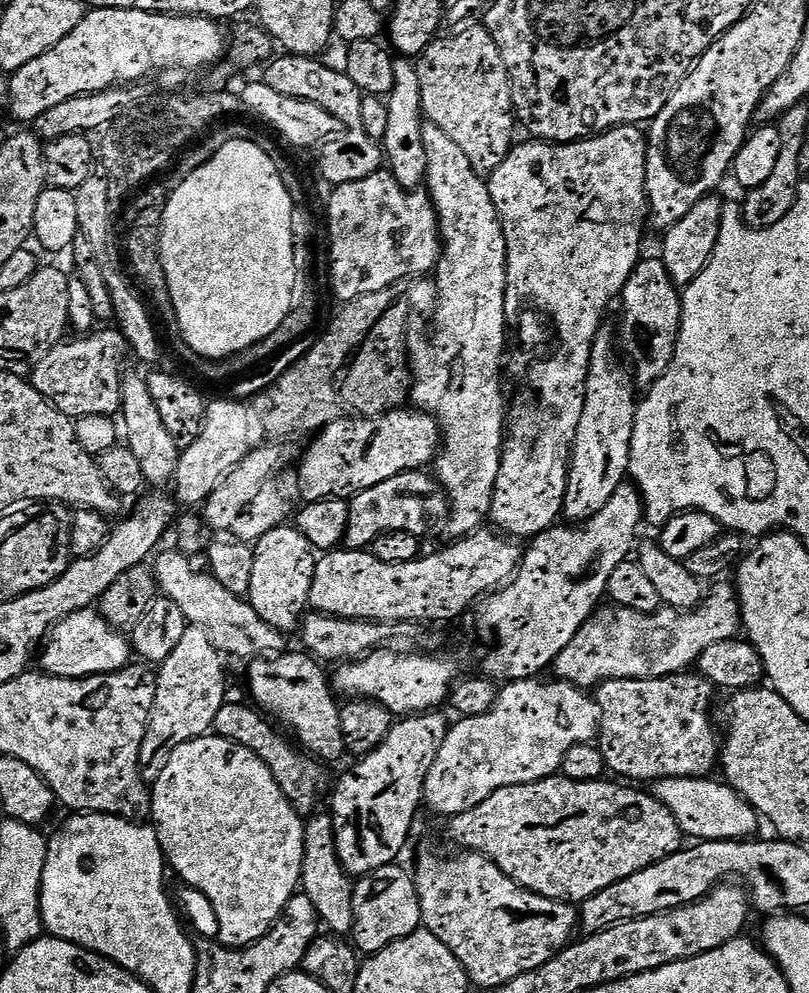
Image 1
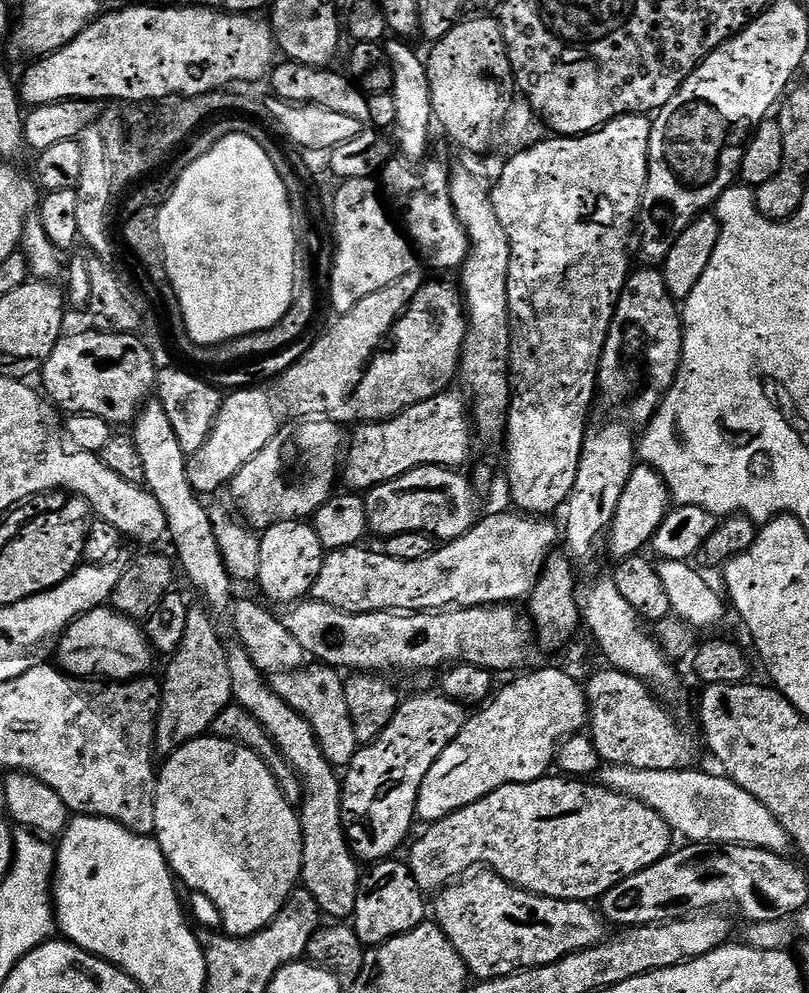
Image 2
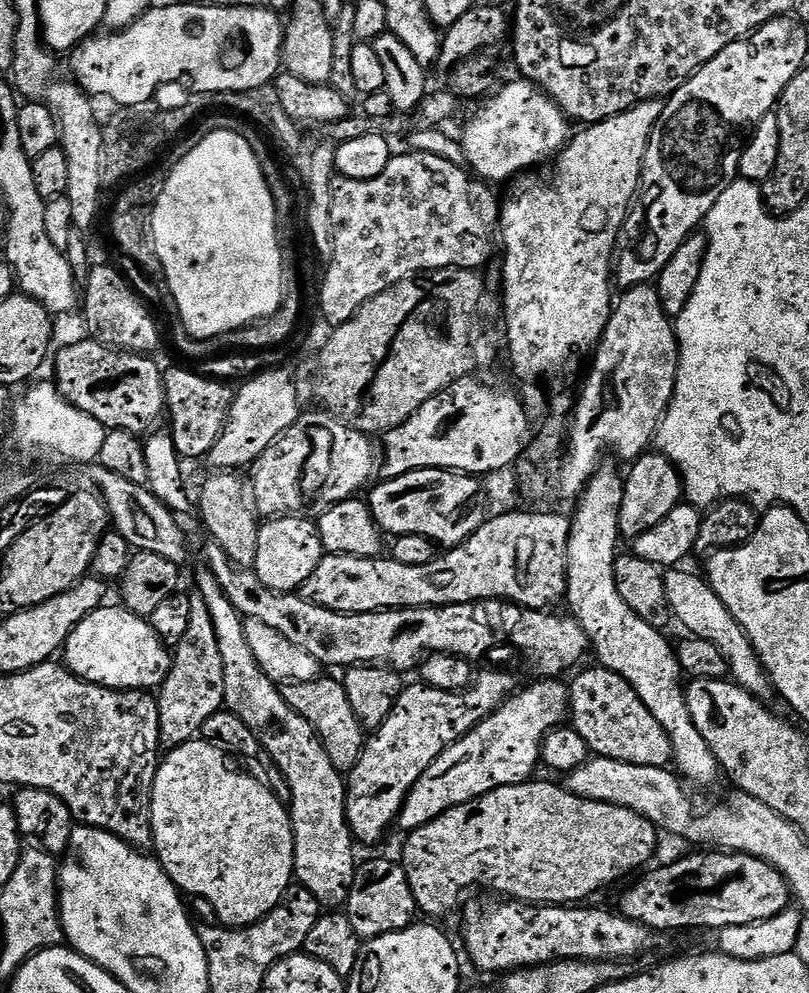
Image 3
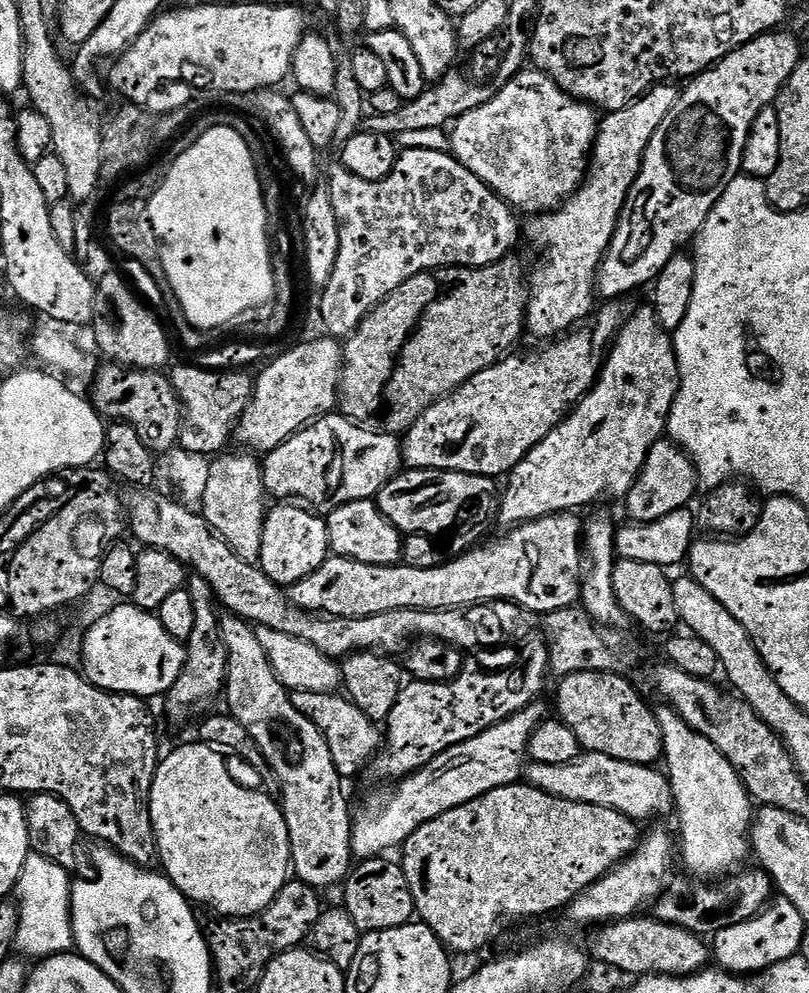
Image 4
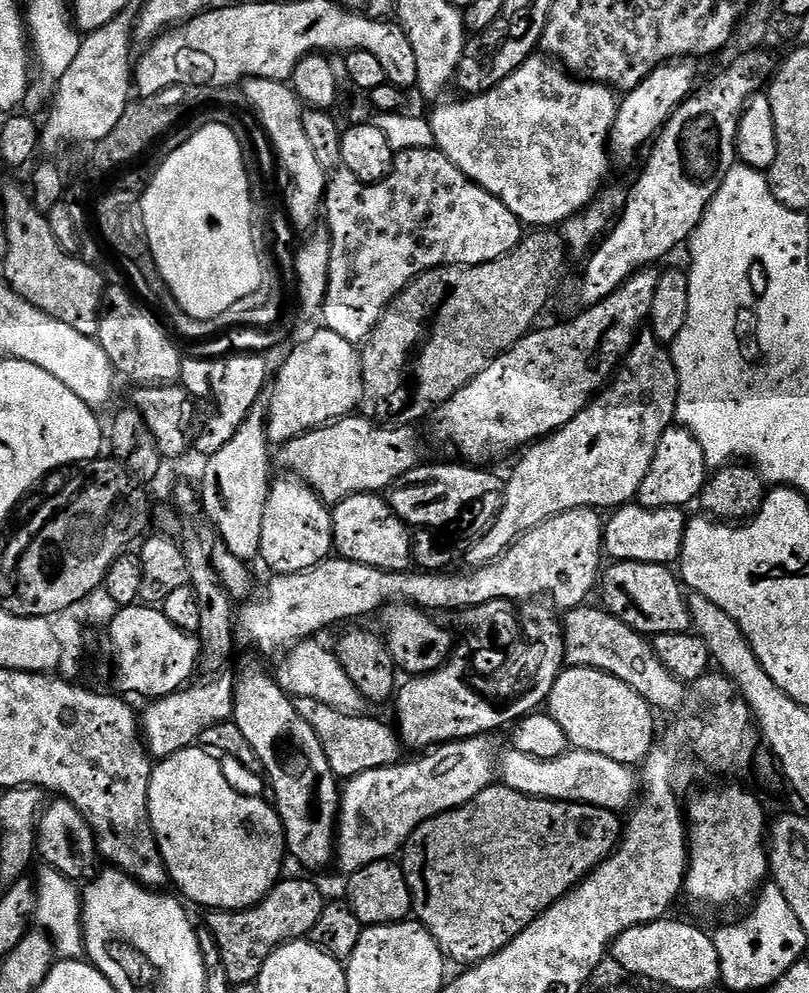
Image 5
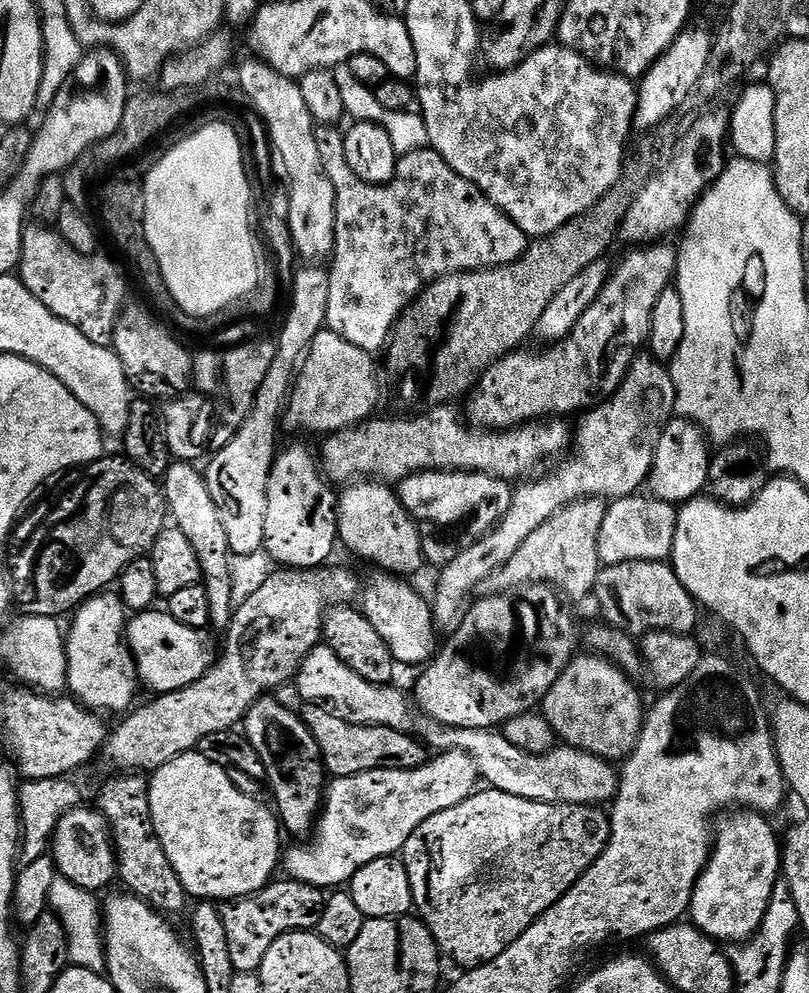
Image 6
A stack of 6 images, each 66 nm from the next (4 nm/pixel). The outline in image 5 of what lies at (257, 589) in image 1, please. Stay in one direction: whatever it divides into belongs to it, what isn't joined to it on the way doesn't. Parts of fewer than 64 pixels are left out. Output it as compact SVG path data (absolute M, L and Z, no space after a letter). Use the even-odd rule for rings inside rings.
M285 475L285 480L271 481L266 502L266 514L262 515L262 534L259 559L264 560L269 573L285 576L302 570L310 570L333 555L332 513L329 505L320 499L319 494L299 476Z

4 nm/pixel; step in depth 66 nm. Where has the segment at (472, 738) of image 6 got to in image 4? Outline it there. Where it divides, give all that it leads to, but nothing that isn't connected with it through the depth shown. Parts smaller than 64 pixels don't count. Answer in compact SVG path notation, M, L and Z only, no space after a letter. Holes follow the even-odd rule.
M584 752L574 762L562 762L562 766L546 766L529 763L526 780L533 788L541 788L546 794L557 796L579 804L606 806L618 810L632 820L643 822L655 816L664 816L673 811L672 787L668 785L663 771L655 772L655 767L634 762L622 762L606 754Z

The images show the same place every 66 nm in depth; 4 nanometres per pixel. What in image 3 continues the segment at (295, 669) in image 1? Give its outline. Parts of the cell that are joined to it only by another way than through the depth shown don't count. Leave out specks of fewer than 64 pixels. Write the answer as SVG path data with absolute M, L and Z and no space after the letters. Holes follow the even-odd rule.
M321 678L310 682L285 684L282 691L289 706L302 718L306 718L320 736L326 754L330 754L330 762L334 762L334 766L342 774L351 772L364 749L366 730L358 722L354 706L350 706L350 698L346 698L343 683L339 679Z

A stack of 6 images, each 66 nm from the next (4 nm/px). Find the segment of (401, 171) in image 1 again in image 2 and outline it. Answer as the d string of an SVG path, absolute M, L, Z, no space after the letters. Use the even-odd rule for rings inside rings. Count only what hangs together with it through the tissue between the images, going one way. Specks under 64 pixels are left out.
M392 38L386 44L386 55L388 57L388 65L392 71L392 91L391 96L394 98L394 133L396 132L396 144L394 140L394 148L401 152L403 159L409 165L416 166L421 162L427 161L428 156L428 123L433 123L432 115L432 99L430 98L428 75L426 64L423 59L416 57L416 52L408 44L403 44L403 39Z

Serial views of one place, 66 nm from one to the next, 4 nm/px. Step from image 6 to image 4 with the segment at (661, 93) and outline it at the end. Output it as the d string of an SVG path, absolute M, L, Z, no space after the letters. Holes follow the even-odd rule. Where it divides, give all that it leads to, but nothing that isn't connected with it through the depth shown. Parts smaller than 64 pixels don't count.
M668 82L657 84L633 104L607 113L599 121L594 151L579 190L559 208L533 215L532 221L523 225L526 240L540 248L540 256L544 259L530 268L526 321L529 337L537 336L540 342L559 338L593 315L598 301L596 274L616 232L628 191L636 185L646 146L658 126L662 126L662 118L666 118L674 106L678 92L672 88L675 87Z

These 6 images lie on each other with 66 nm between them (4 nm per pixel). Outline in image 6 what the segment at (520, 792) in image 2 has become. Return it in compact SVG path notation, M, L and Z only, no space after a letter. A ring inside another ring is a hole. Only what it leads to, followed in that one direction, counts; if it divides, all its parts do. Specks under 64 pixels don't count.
M488 788L473 792L471 796L458 802L458 806L450 806L450 810L442 810L438 814L434 814L434 818L426 818L426 822L422 822L422 826L418 826L418 830L414 830L414 834L410 834L410 838L404 844L402 859L410 874L412 902L415 911L418 913L419 919L427 924L441 953L447 959L449 956L454 963L461 964L461 969L464 970L476 968L479 964L485 964L498 958L498 954L502 954L502 950L511 946L543 912L550 910L550 906L554 906L554 902L562 899L576 885L578 878L582 878L582 874L586 874L586 870L590 870L593 862L600 857L602 850L608 844L610 831L609 817L605 813L603 816L600 812L603 811L599 807L587 804L543 804L526 798L518 798L514 794L499 792L497 788Z

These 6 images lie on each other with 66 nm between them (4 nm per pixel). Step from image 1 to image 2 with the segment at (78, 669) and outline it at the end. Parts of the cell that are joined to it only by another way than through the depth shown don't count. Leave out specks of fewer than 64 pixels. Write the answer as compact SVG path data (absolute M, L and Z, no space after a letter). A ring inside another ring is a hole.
M111 607L95 608L93 612L88 612L85 616L79 616L70 627L59 637L60 661L59 667L65 673L76 678L103 678L108 682L132 682L143 672L148 672L152 668L152 656L154 649L148 643L147 636L144 635L141 625L137 621L129 620L127 616L120 615Z

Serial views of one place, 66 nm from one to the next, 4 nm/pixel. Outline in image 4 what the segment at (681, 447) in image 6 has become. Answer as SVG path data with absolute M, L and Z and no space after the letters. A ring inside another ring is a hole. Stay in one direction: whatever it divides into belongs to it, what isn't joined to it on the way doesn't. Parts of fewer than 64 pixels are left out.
M662 438L653 446L650 454L646 454L644 469L628 492L627 519L637 524L649 524L658 518L666 518L666 514L674 514L674 510L688 508L695 492L698 492L698 481L692 457L687 456L674 441Z

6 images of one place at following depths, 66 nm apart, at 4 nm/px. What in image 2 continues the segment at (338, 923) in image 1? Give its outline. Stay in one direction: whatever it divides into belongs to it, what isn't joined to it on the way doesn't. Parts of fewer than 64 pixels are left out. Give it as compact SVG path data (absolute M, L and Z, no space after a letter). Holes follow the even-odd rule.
M236 646L229 647L227 654L235 703L248 711L264 727L264 733L272 739L276 751L288 761L293 773L298 777L302 792L304 788L304 805L299 805L298 808L302 830L302 888L312 895L313 902L326 915L347 921L358 898L362 868L344 838L344 823L340 817L341 777L337 769L324 757L311 726L265 685L264 688L260 685L262 674L254 666L252 659Z

